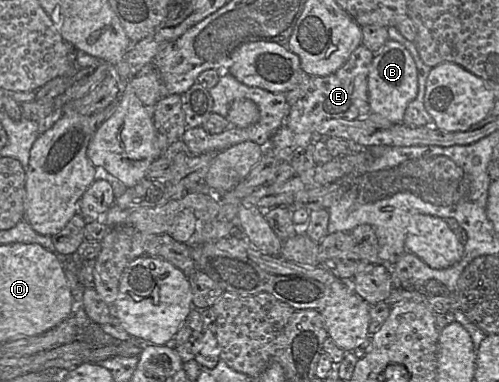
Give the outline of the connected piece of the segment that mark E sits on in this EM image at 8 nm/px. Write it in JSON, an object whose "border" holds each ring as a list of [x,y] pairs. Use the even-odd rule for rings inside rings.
{"border":[[[361,44],[336,72],[328,76],[311,76],[307,93],[291,106],[283,125],[264,147],[265,152],[272,153],[280,162],[290,163],[294,156],[314,142],[316,128],[322,121],[363,119],[372,113],[368,98],[368,74],[374,55]]]}

